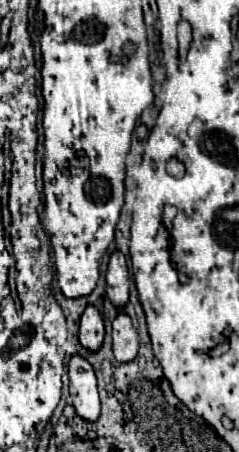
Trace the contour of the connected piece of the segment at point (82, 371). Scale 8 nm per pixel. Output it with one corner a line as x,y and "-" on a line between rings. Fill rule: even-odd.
74,355
68,365
68,377
76,413
86,421
96,421
100,417
100,395
96,389
96,375
92,365
84,357

